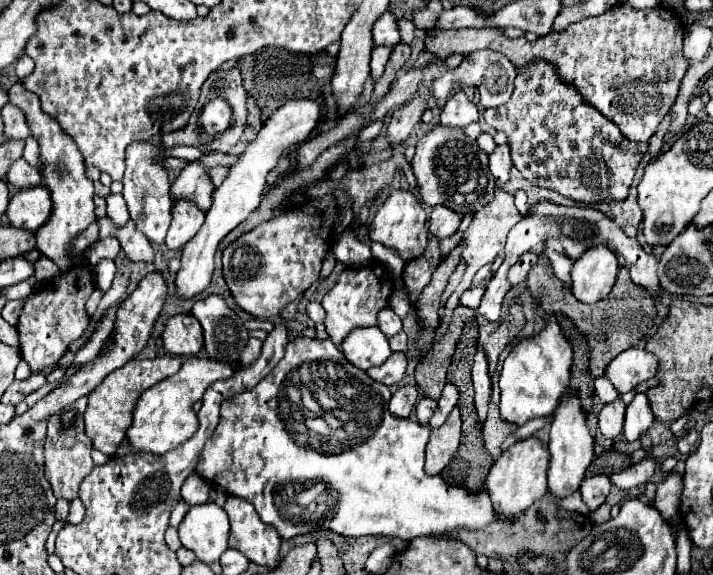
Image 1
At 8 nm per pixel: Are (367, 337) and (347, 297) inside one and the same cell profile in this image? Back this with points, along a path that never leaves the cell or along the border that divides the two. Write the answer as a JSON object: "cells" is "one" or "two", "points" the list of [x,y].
{"cells":"two","points":[[340,348],[345,337],[353,329],[376,326]]}

